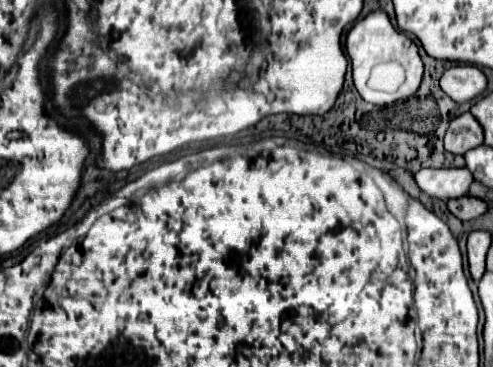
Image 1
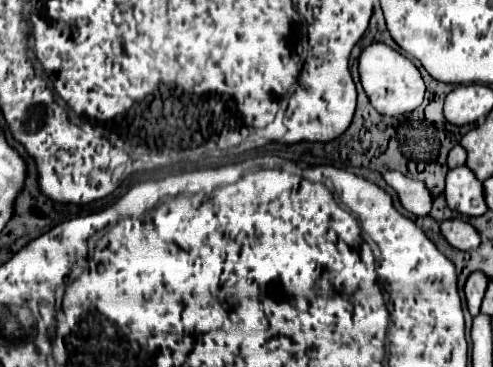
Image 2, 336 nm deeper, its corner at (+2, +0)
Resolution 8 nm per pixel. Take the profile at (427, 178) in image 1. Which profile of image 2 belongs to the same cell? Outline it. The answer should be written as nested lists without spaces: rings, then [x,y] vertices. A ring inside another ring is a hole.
[[[386,171],[384,179],[390,187],[396,189],[398,199],[406,211],[410,211],[412,215],[418,215],[418,217],[424,217],[430,213],[434,197],[432,197],[432,191],[426,187],[426,183],[410,179],[410,177],[402,175],[400,171]]]

